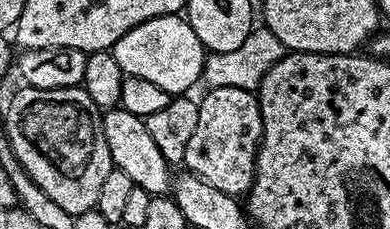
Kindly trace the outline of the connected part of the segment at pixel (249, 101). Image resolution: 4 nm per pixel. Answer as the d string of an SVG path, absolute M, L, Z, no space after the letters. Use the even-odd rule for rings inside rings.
M212 87L198 103L198 120L182 163L191 175L199 175L212 189L242 197L254 183L258 144L262 141L260 105L254 91L235 87Z

